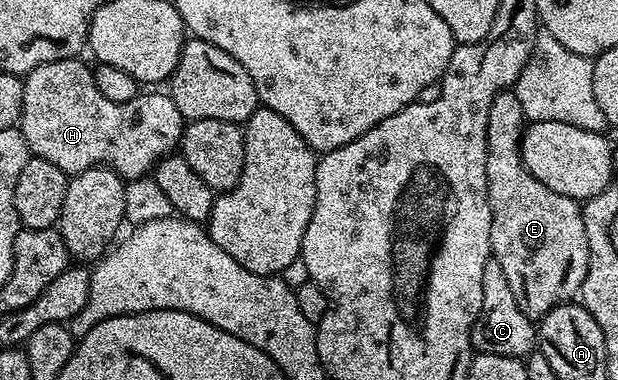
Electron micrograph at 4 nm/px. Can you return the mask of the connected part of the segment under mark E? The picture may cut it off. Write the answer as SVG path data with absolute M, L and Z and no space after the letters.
M513 95L492 99L486 128L486 194L492 218L490 251L504 271L520 311L540 319L557 305L565 305L581 294L590 266L590 248L582 205L544 187L523 163L520 142L526 124L520 99Z

